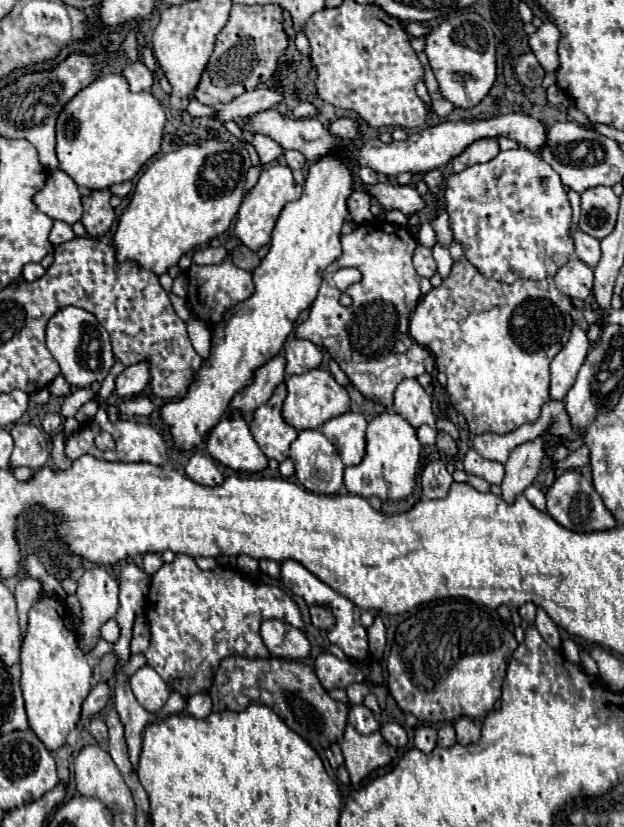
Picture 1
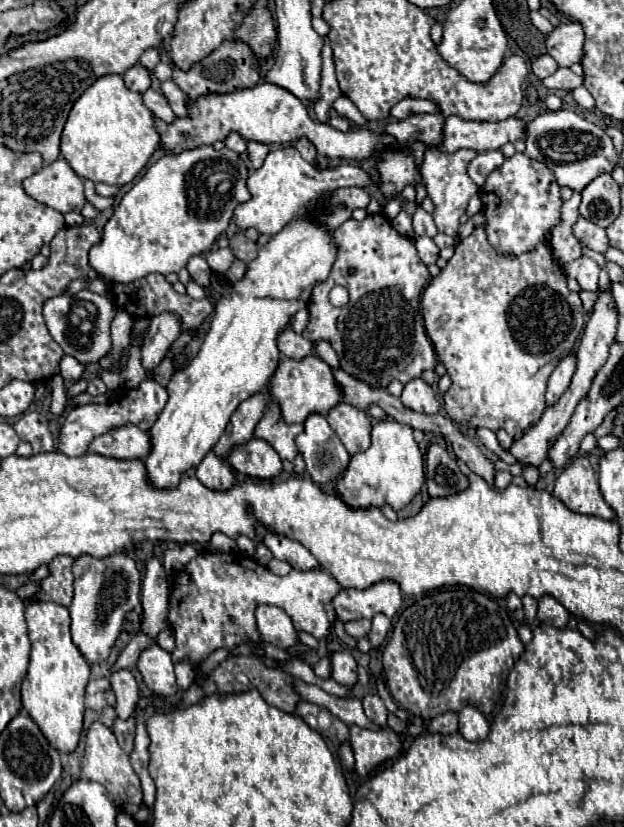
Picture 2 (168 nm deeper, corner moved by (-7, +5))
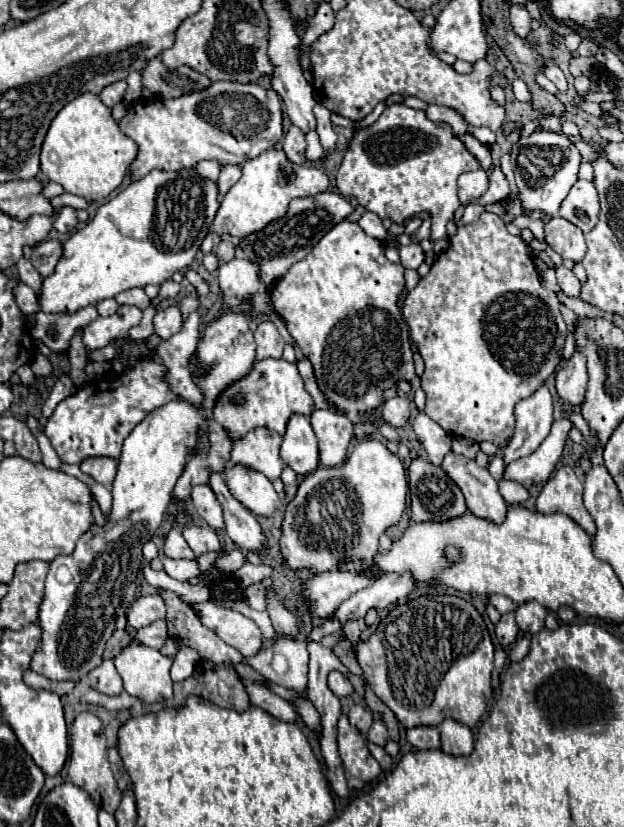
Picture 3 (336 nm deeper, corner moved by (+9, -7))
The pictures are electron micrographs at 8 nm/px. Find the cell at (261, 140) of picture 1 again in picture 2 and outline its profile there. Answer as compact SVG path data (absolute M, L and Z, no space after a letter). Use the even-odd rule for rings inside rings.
M250 141L250 143L248 143L248 161L250 161L250 165L252 165L254 169L258 169L258 167L264 163L264 157L268 155L270 149L272 149L270 145L262 145L262 143Z

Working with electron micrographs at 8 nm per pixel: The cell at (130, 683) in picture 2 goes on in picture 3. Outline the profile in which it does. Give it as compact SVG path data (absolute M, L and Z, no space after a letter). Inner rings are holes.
M104 659L94 671L88 673L88 679L90 679L90 685L104 695L120 695L120 691L124 689L112 659Z

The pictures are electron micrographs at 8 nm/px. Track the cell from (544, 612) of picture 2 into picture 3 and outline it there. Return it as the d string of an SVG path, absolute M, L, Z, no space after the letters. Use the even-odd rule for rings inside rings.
M536 601L522 603L516 609L516 623L524 633L530 633L530 635L540 633L544 629L544 619L546 619L546 609Z

